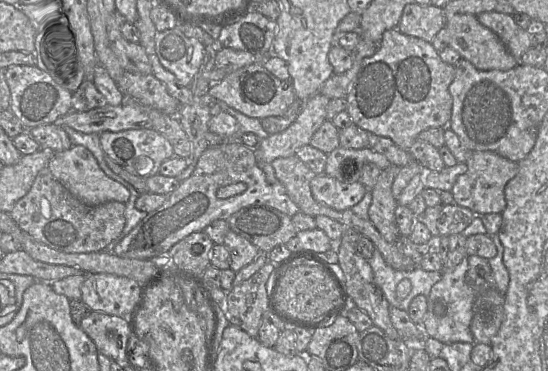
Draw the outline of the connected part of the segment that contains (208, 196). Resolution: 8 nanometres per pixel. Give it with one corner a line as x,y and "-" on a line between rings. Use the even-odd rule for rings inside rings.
241,141
208,146
199,157
192,175
180,182
179,187
167,196
162,206
147,213
146,217
120,240
112,253
122,258
166,261
170,249
186,236
203,231
215,220
228,220
240,209
254,204
267,205
289,217
299,211
280,182
267,182
264,172
257,165
254,149
245,146
-
239,182
247,185
243,193
227,199
219,199
216,196
220,187

